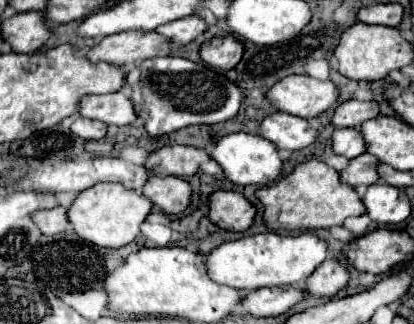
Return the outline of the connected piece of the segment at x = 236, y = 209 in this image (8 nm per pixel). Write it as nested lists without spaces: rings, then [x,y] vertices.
[[[217,190],[211,194],[209,218],[223,230],[245,232],[253,226],[255,214],[257,208],[243,194],[225,190]]]

